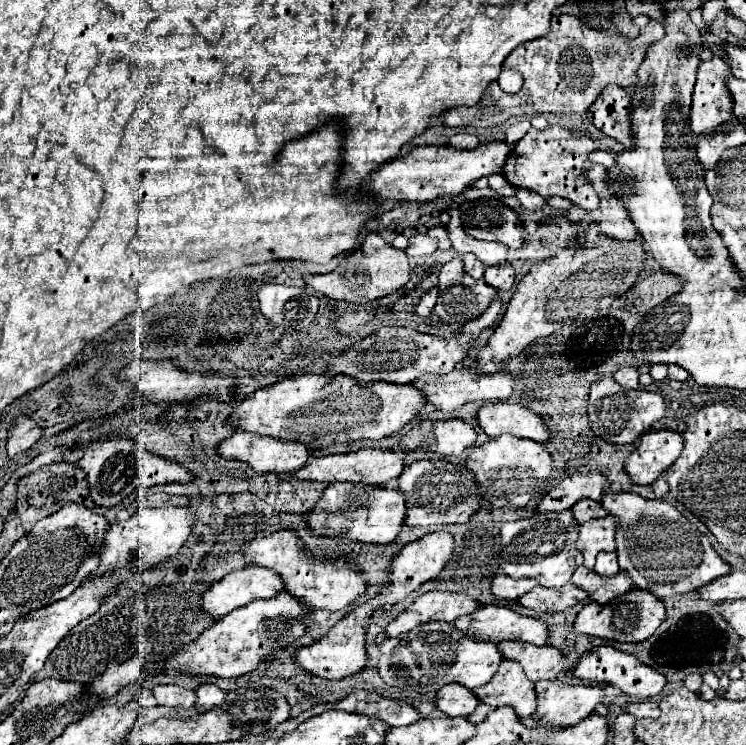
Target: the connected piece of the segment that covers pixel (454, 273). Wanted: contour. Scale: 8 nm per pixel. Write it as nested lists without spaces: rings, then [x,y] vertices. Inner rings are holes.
[[[454,257],[440,269],[438,303],[434,311],[444,323],[462,325],[466,321],[478,319],[496,297],[496,289],[486,285],[482,279],[476,281],[468,277],[468,273],[464,273],[462,261]]]

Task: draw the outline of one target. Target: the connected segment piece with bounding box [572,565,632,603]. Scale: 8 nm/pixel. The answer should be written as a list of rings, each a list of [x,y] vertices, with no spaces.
[[[580,565],[572,577],[574,585],[580,585],[580,589],[586,589],[592,597],[592,601],[596,603],[608,603],[618,595],[624,595],[626,591],[632,589],[632,579],[628,577],[628,573],[620,571],[618,575],[612,577],[602,577],[598,573],[594,573],[592,569],[586,569],[584,565]]]

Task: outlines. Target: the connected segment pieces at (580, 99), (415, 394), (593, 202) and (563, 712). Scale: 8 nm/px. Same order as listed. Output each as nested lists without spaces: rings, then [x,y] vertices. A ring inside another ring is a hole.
[[[554,15],[548,35],[518,45],[504,61],[504,69],[522,73],[524,85],[518,93],[508,95],[500,89],[498,81],[492,81],[480,101],[474,107],[454,107],[444,113],[444,125],[450,127],[494,127],[510,119],[512,115],[534,117],[538,113],[586,113],[606,85],[616,83],[630,93],[638,83],[638,65],[644,59],[646,49],[664,37],[664,25],[650,21],[640,33],[630,39],[616,29],[592,29],[574,15]]]
[[[304,373],[250,393],[242,403],[234,407],[232,419],[242,431],[252,431],[288,441],[302,441],[312,449],[320,449],[336,443],[350,443],[358,439],[378,441],[382,437],[396,435],[410,419],[420,415],[424,407],[424,393],[408,383],[360,383],[344,373]]]
[[[550,125],[552,133],[530,129],[510,152],[504,163],[504,177],[510,185],[518,189],[528,189],[544,199],[550,197],[566,197],[584,209],[598,207],[598,195],[592,185],[586,181],[582,165],[592,151],[598,149],[598,141],[584,135],[582,131],[568,131],[560,125]]]
[[[542,679],[542,681],[536,681],[536,691],[538,691],[538,707],[530,717],[524,719],[524,725],[528,725],[528,727],[576,725],[584,717],[592,715],[596,705],[604,701],[602,685],[572,685],[572,683],[562,683],[558,679]]]

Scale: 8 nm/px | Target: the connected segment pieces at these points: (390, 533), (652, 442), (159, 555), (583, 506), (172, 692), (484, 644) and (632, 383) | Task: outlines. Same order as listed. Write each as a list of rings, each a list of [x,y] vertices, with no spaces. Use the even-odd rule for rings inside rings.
[[[352,481],[330,483],[322,493],[314,511],[306,515],[306,525],[312,527],[316,535],[346,537],[348,541],[362,543],[392,543],[400,529],[404,527],[406,499],[400,489],[388,489],[380,485],[356,485]]]
[[[670,429],[646,431],[640,437],[634,453],[626,459],[624,469],[634,483],[652,485],[652,481],[656,481],[660,473],[672,467],[672,463],[680,457],[682,449],[684,439],[680,433]]]
[[[140,507],[128,521],[118,521],[110,525],[102,551],[100,551],[100,567],[96,575],[102,575],[114,567],[130,565],[138,573],[166,561],[170,555],[178,553],[180,547],[186,543],[188,535],[192,533],[194,519],[190,519],[190,507]]]
[[[580,499],[574,507],[574,517],[578,523],[586,523],[592,519],[602,519],[608,515],[608,511],[598,503],[598,501],[588,501],[588,499]]]
[[[156,685],[152,689],[158,705],[168,705],[168,707],[182,707],[190,709],[194,705],[194,693],[180,687],[180,685]]]
[[[432,621],[424,623],[404,637],[390,637],[380,647],[380,677],[390,687],[418,689],[418,693],[436,693],[446,683],[462,683],[468,689],[486,685],[504,661],[500,649],[490,641],[474,641],[452,623]],[[406,683],[406,685],[402,685]]]
[[[620,367],[616,373],[614,373],[614,379],[626,387],[626,389],[636,389],[640,387],[638,383],[638,371],[634,367]]]

